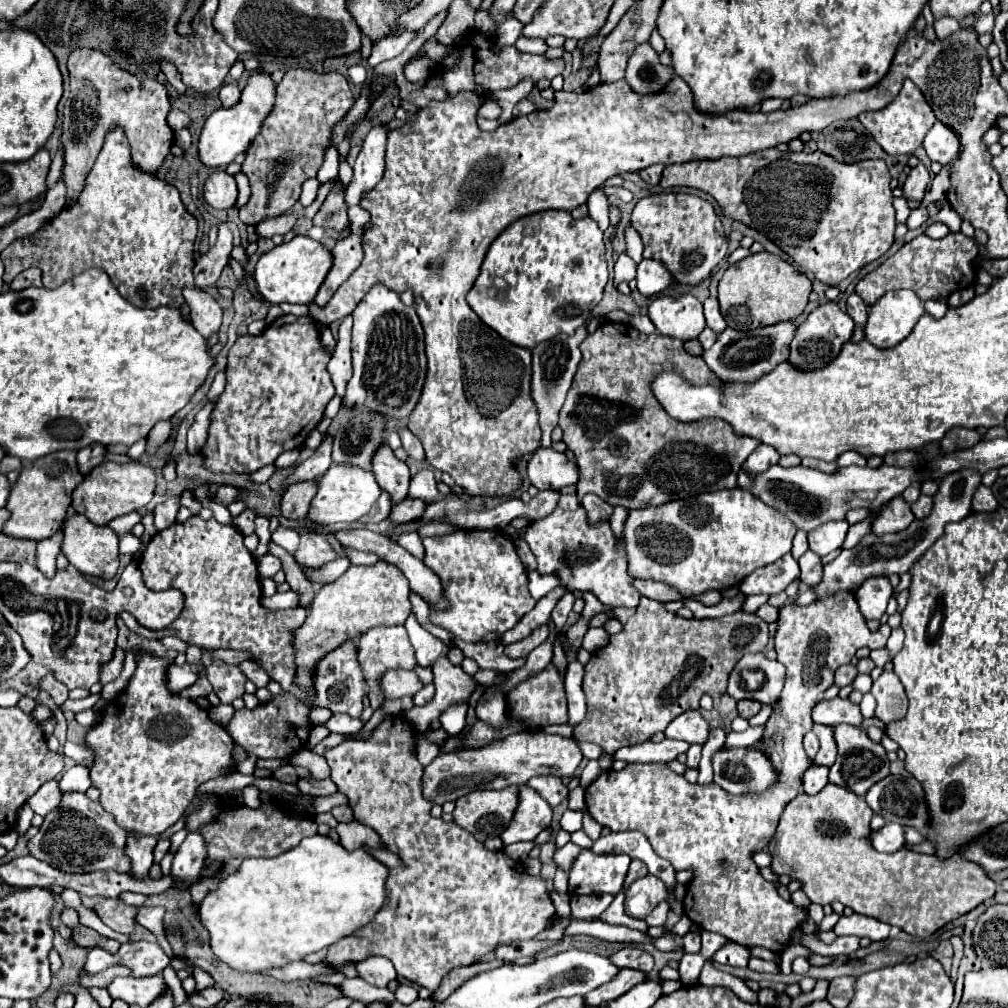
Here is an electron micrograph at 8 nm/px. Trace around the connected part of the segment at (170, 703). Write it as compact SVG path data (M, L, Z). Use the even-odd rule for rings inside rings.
M134 646L136 672L130 684L112 702L108 702L104 718L88 730L84 742L94 750L94 764L90 766L92 784L100 790L100 804L114 814L116 824L126 832L160 836L170 828L188 808L198 786L210 778L228 774L236 762L232 756L234 742L224 726L212 722L208 712L194 700L180 698L168 690L170 660L160 658L142 646Z

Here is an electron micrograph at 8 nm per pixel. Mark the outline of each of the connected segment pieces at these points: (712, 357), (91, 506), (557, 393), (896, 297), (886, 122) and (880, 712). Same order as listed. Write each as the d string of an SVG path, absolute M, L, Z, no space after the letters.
M780 322L764 328L756 328L754 332L736 332L732 328L726 328L718 334L718 340L712 348L704 350L702 358L708 364L708 368L720 378L720 380L732 380L732 382L752 382L768 370L772 370L776 364L784 362L790 354L790 342L796 332L794 322Z
M128 462L126 466L118 464L100 464L90 470L84 480L72 492L72 506L76 512L84 514L94 524L108 524L110 520L134 512L146 506L156 488L156 474L152 466L142 466L140 462Z
M580 326L572 336L558 334L546 342L540 342L540 346L532 348L532 384L530 384L530 398L534 400L534 406L538 410L538 424L542 428L542 446L552 446L550 434L558 426L558 412L566 400L566 392L572 384L572 378L576 374L576 366L582 358L580 344L588 336L586 326Z
M912 290L886 292L870 306L866 340L878 348L896 346L912 332L924 312L922 300Z
M904 80L902 90L894 98L894 102L890 102L886 108L882 108L878 112L864 112L864 114L858 116L858 120L872 134L872 138L886 150L886 154L892 154L892 156L912 154L916 148L920 148L926 132L936 122L932 108L928 106L928 102L920 94L920 90L916 90L916 84L912 84L908 80Z
M882 672L882 676L872 684L872 696L878 702L876 718L884 724L892 720L900 720L908 710L908 700L904 694L904 686L894 672Z

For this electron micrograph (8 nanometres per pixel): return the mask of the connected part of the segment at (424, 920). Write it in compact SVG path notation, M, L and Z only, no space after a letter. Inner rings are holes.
M386 716L370 740L342 742L328 750L324 758L332 768L332 782L336 784L338 792L348 798L354 820L376 830L382 846L398 854L404 864L404 868L394 868L388 872L388 904L376 912L372 922L358 928L348 938L334 942L322 960L324 964L334 970L342 970L342 966L362 962L368 956L384 956L394 964L398 976L434 992L440 980L452 968L476 962L486 952L492 952L492 946L500 942L534 938L550 926L556 910L550 904L544 878L530 876L522 862L508 858L502 850L488 850L458 824L446 824L444 820L430 816L430 808L434 804L422 796L424 768L416 760L416 738L406 720Z

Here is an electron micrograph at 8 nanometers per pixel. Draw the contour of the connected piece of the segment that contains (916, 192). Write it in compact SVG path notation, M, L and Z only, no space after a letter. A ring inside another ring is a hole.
M918 162L918 166L912 168L912 172L908 174L908 178L906 178L904 186L902 186L904 198L906 200L922 200L928 182L930 182L930 172L922 162Z

